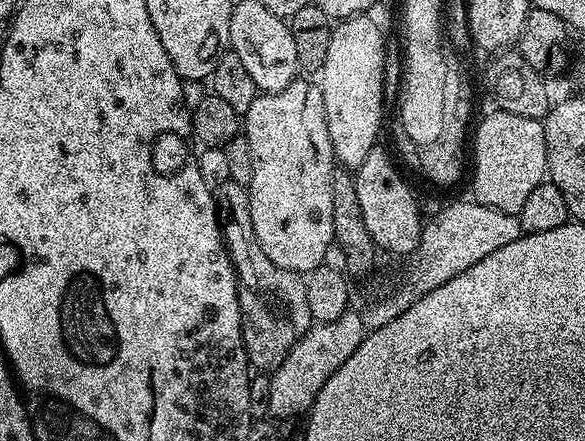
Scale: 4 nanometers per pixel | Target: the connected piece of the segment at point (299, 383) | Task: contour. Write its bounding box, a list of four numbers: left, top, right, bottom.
[267,310,365,416]

